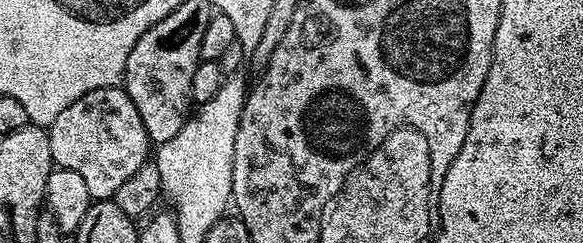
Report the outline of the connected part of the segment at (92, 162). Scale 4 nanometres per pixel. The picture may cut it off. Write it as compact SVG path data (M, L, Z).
M120 86L95 88L70 102L70 106L54 118L48 137L53 165L75 170L86 181L86 190L90 190L93 201L115 198L120 187L138 171L138 166L150 160L150 141L138 115L138 106L134 106Z

